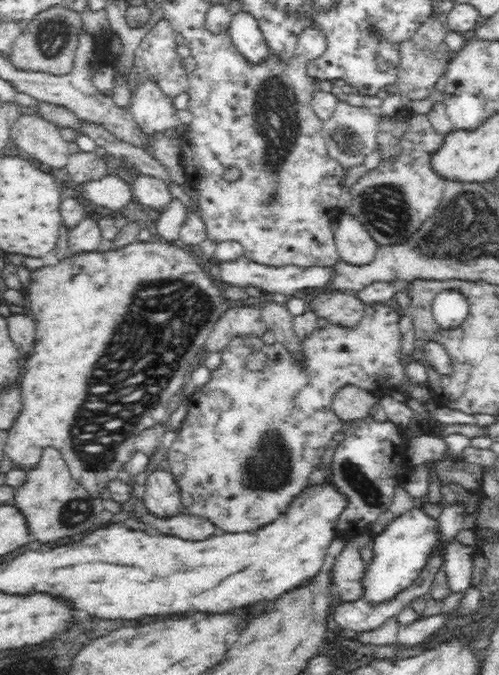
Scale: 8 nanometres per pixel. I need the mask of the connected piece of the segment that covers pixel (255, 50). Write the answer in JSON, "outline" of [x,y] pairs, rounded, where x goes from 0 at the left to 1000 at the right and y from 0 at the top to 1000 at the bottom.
{"outline":[[[483,13],[465,22],[461,39],[463,61],[491,84],[523,87],[541,79],[513,22]]]}

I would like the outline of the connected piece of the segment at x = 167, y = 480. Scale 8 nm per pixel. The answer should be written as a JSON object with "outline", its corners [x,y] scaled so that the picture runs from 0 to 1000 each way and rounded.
{"outline":[[[333,692],[307,693],[281,708],[291,717],[289,742],[321,763],[343,763],[367,754],[353,707]]]}

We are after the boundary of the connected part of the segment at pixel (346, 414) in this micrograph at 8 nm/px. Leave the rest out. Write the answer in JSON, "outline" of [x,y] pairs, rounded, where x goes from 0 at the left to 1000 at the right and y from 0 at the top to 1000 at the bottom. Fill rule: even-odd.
{"outline":[[[697,570],[681,576],[663,590],[663,606],[671,615],[693,625],[741,615],[745,603],[760,596],[764,587],[754,581],[741,581],[709,570]]]}

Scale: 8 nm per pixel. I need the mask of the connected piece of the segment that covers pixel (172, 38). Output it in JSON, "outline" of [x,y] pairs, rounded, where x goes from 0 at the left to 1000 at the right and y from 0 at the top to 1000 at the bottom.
{"outline":[[[321,30],[303,46],[295,47],[281,68],[271,76],[271,98],[261,110],[261,130],[289,111],[305,111],[317,117],[325,135],[341,142],[355,142],[365,135],[375,135],[379,129],[379,113],[369,99],[369,83],[361,83],[363,59],[357,47],[339,40],[337,31]]]}

